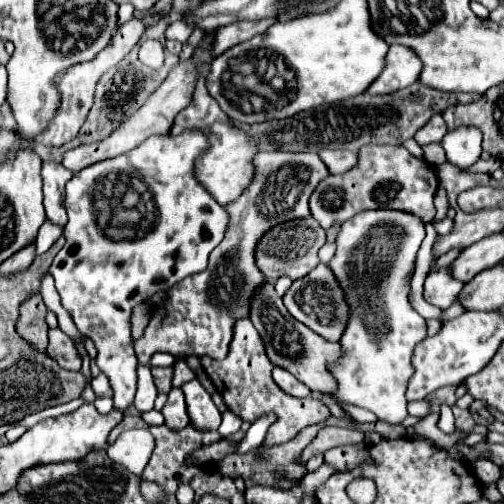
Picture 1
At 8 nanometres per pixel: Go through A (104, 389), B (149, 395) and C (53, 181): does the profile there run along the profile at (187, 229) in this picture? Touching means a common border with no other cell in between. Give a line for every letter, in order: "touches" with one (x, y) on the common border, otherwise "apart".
A: touches (109, 382)
B: touches (136, 384)
C: touches (63, 201)

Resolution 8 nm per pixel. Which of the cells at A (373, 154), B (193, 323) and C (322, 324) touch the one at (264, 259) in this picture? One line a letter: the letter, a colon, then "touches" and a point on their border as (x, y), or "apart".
A: touches (317, 222)
B: touches (262, 234)
C: touches (307, 273)

